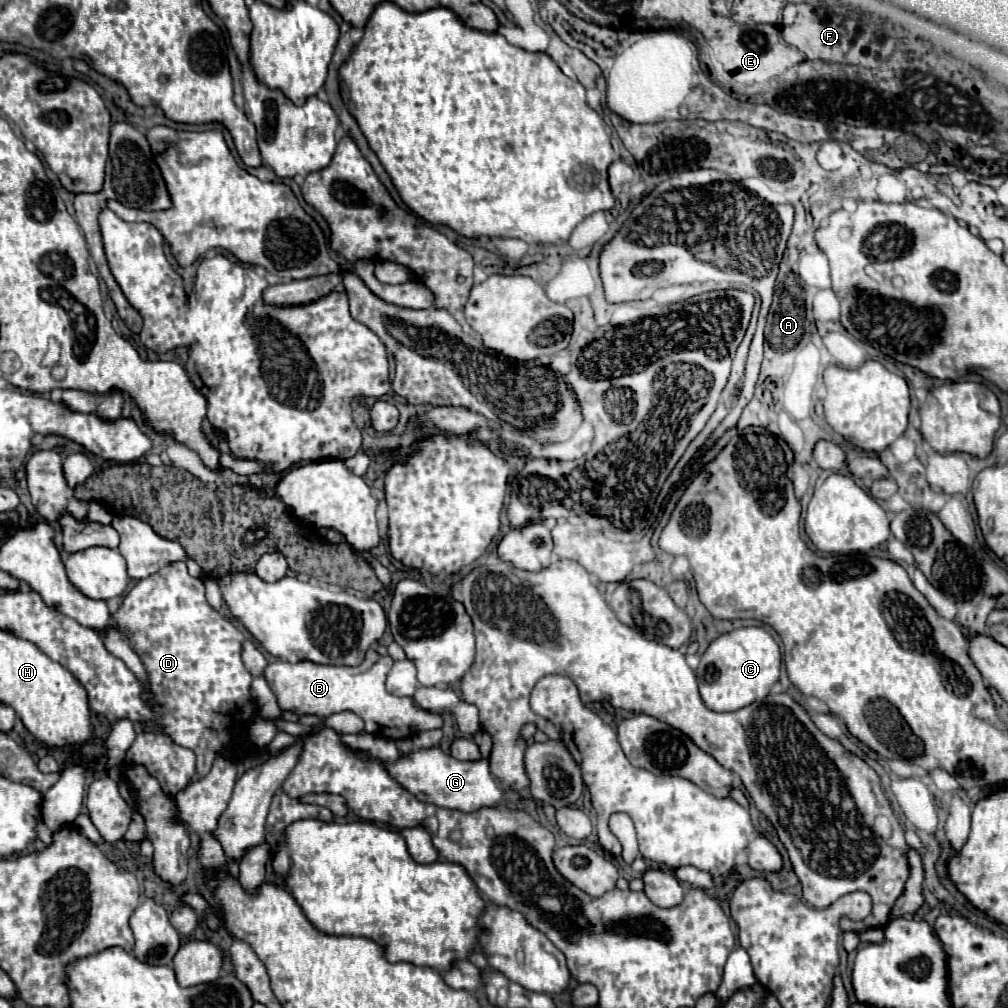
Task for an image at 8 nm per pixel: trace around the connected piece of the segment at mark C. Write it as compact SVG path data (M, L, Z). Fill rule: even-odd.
M760 626L738 628L716 638L702 654L696 678L704 704L714 712L734 712L752 702L764 700L780 676L780 648L776 640Z

